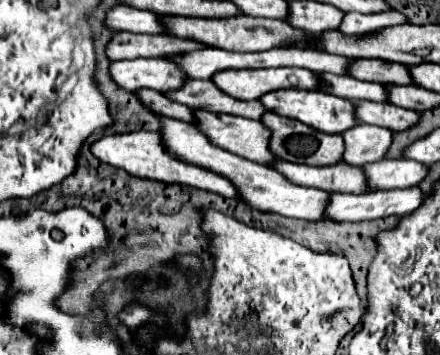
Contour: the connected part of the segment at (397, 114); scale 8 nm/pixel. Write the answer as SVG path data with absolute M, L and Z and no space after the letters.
M362 101L356 109L356 115L362 123L388 127L390 131L406 131L410 125L420 121L418 111L402 109L392 103L374 103L374 101Z

